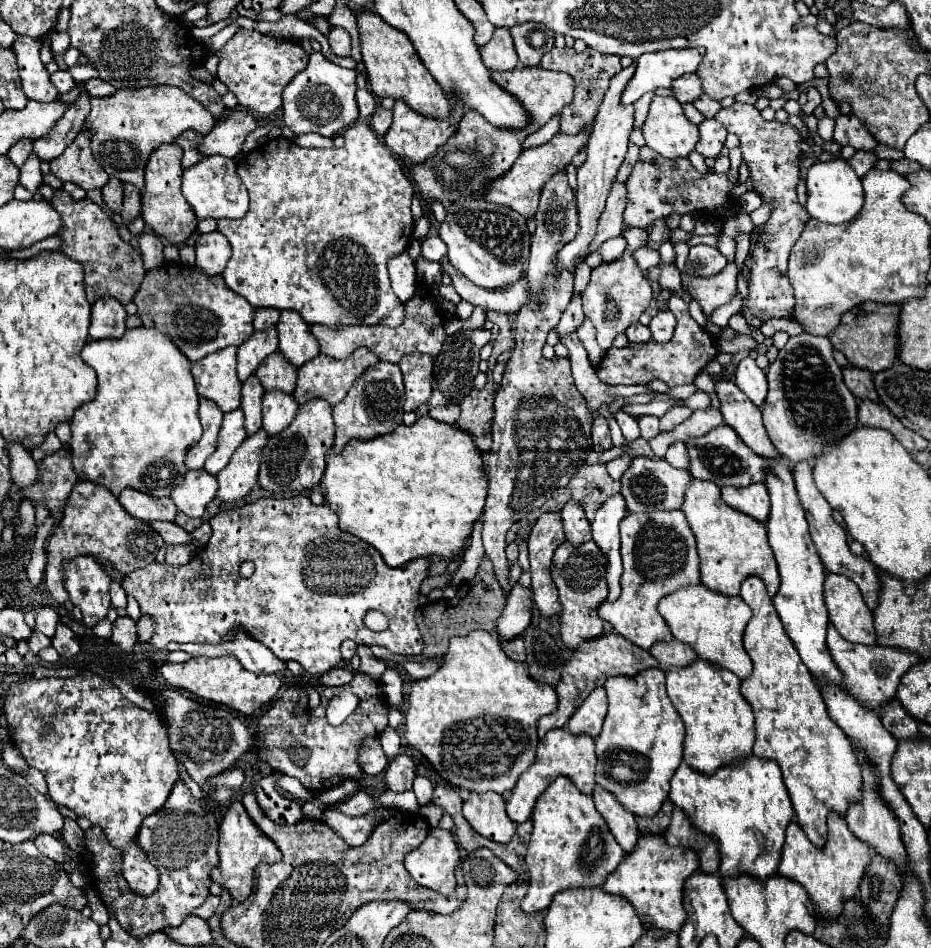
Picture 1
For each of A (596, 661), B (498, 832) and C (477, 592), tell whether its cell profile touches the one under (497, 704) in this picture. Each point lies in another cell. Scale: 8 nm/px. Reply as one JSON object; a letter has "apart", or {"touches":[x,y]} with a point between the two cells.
{"A":{"touches":[547,714]},"B":{"touches":[488,792]},"C":{"touches":[465,635]}}

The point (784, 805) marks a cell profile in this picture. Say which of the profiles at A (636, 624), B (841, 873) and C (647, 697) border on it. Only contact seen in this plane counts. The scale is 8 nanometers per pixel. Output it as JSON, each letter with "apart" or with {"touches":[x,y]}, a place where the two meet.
{"A":"apart","B":{"touches":[783,845]},"C":{"touches":[671,779]}}

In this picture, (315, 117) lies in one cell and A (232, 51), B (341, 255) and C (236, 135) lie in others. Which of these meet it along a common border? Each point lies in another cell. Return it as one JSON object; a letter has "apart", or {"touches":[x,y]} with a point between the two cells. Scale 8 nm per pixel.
{"A":{"touches":[291,80]},"B":{"touches":[350,125]},"C":"apart"}

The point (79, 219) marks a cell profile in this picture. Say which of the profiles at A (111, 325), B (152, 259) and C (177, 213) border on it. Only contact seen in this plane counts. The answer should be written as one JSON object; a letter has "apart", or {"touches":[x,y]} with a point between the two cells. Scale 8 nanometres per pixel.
{"A":{"touches":[112,297]},"B":{"touches":[142,260]},"C":"apart"}

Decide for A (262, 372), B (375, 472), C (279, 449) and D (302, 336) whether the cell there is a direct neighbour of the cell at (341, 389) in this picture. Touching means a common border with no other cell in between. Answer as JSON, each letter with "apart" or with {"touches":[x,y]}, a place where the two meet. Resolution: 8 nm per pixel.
{"A":{"touches":[296,380]},"B":"apart","C":{"touches":[315,399]},"D":{"touches":[308,360]}}

